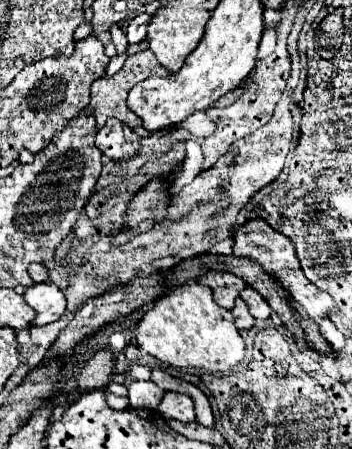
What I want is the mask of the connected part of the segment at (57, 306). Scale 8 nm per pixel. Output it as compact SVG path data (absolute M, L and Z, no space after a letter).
M54 283L32 285L30 289L26 289L24 299L36 311L36 319L32 321L32 325L36 327L58 321L66 311L64 293Z

